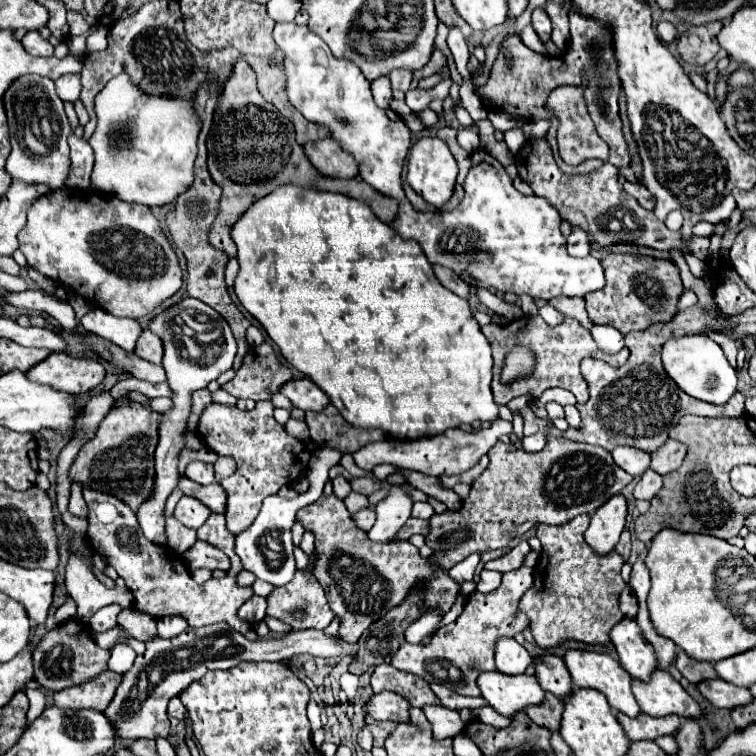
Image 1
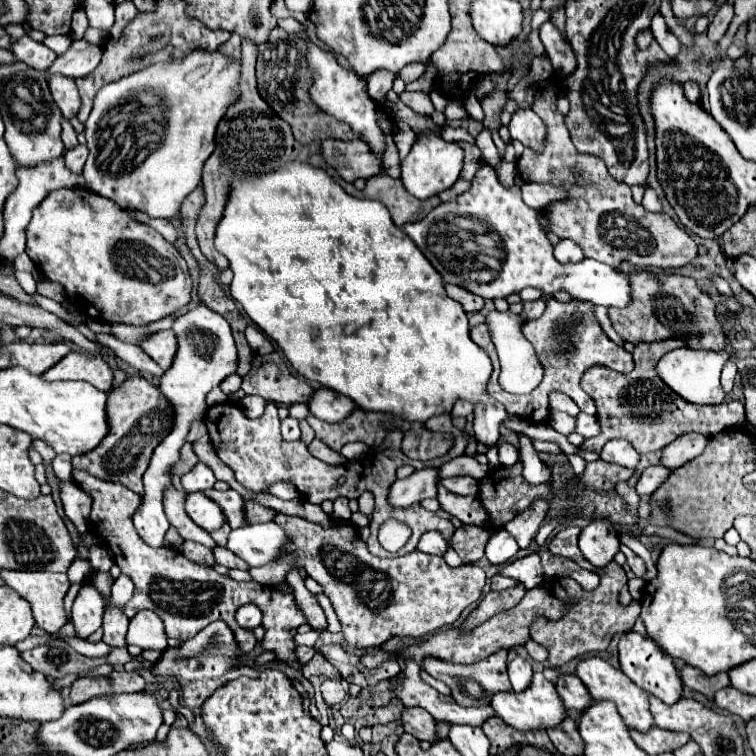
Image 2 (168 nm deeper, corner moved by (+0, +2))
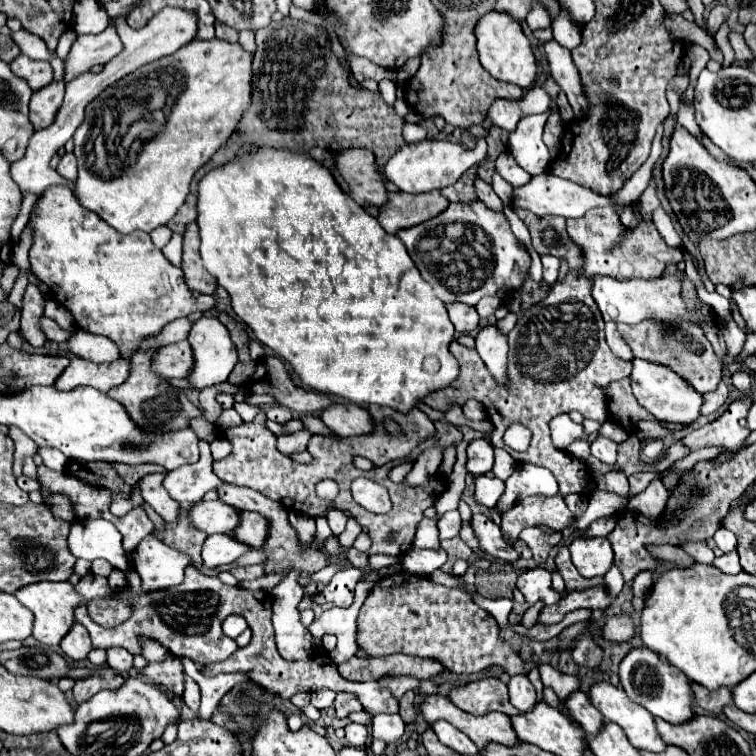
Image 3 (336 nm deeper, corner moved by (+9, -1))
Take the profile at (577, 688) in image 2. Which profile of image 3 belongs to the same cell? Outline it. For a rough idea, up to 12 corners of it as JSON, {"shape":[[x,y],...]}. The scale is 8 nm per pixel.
{"shape":[[583,691],[563,701],[569,715],[595,735],[603,715]]}

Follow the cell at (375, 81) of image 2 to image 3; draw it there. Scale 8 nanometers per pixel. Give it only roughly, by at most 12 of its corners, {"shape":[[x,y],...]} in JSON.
{"shape":[[349,55],[353,75],[359,83],[365,79],[381,81],[385,77],[399,83],[395,71]]}

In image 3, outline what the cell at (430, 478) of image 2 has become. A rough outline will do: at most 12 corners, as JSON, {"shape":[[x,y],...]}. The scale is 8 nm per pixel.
{"shape":[[425,449],[403,485],[419,487],[437,473],[443,451]]}

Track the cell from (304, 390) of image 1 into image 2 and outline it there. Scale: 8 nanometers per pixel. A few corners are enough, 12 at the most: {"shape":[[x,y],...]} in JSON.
{"shape":[[316,390],[310,412],[324,422],[342,422],[356,410],[348,396]]}

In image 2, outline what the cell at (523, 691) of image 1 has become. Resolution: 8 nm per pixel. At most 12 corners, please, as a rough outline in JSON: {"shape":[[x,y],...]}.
{"shape":[[534,674],[528,692],[498,692],[490,706],[516,730],[560,726],[556,686]]}

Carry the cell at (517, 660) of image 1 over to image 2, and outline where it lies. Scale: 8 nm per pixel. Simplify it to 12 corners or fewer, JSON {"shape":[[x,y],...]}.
{"shape":[[516,656],[508,676],[516,692],[532,684],[532,666]]}

